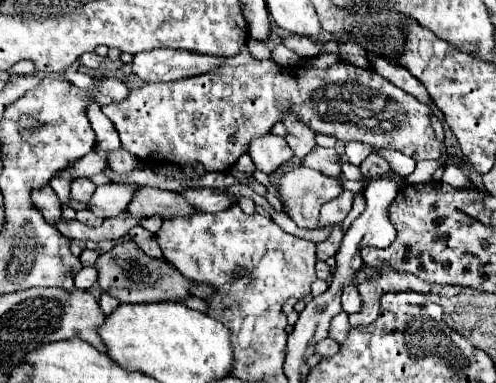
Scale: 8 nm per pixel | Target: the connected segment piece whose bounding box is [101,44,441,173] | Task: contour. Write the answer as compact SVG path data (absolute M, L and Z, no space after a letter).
M246 44L237 55L225 57L221 65L207 73L171 83L145 83L131 89L121 103L103 105L101 111L115 125L121 147L151 169L163 165L177 165L183 169L201 165L209 173L225 173L243 153L247 153L249 141L269 133L277 121L283 121L287 111L301 117L301 121L315 133L325 133L339 141L361 141L375 147L395 149L413 157L415 161L439 159L441 155L441 143L437 141L429 123L431 107L419 103L413 95L395 87L373 69L361 69L345 61L337 61L327 69L281 67L271 59L255 59Z

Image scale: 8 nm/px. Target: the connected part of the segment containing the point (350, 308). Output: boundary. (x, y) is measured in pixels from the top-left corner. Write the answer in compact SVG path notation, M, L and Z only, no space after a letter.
M347 285L343 289L343 297L341 297L341 303L343 303L343 311L345 313L357 313L359 307L361 307L361 297L359 297L359 291L355 285Z

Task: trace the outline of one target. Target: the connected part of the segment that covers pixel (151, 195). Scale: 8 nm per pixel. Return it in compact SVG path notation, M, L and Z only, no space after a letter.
M137 187L135 199L127 205L127 211L135 217L151 217L151 215L193 215L195 211L187 209L187 203L173 191L163 191L157 187Z

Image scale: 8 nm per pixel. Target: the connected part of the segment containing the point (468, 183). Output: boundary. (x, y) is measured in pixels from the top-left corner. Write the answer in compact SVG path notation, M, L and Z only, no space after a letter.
M447 167L445 169L445 175L443 175L443 181L453 185L453 187L463 187L463 189L469 189L469 187L475 187L473 181L457 167Z

